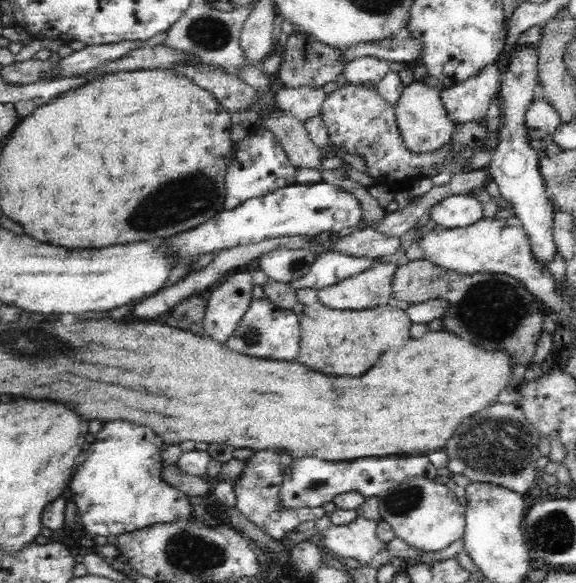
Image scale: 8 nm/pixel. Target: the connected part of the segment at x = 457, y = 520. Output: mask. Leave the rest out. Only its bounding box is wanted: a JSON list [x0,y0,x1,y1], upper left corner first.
[380,478,466,552]

